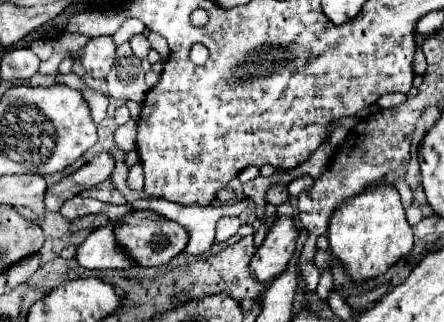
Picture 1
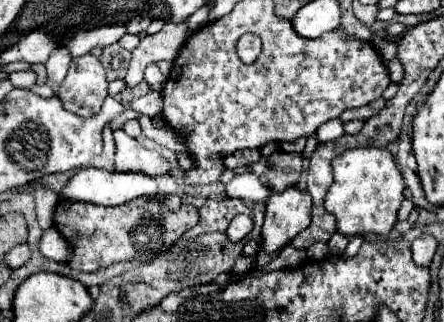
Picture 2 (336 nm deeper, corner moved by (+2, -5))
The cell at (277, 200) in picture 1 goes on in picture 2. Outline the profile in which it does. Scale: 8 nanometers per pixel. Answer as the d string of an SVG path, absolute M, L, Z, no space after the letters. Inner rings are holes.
M274 151L270 157L252 163L250 169L270 191L284 191L298 183L302 173L302 155Z

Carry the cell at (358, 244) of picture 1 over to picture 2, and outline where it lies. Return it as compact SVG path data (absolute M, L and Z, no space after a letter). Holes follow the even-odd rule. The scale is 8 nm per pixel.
M352 149L342 153L334 159L334 183L330 185L324 207L328 213L336 215L338 231L346 237L366 237L366 235L378 235L386 237L394 223L400 203L404 201L404 179L400 169L394 163L394 157L388 149Z

